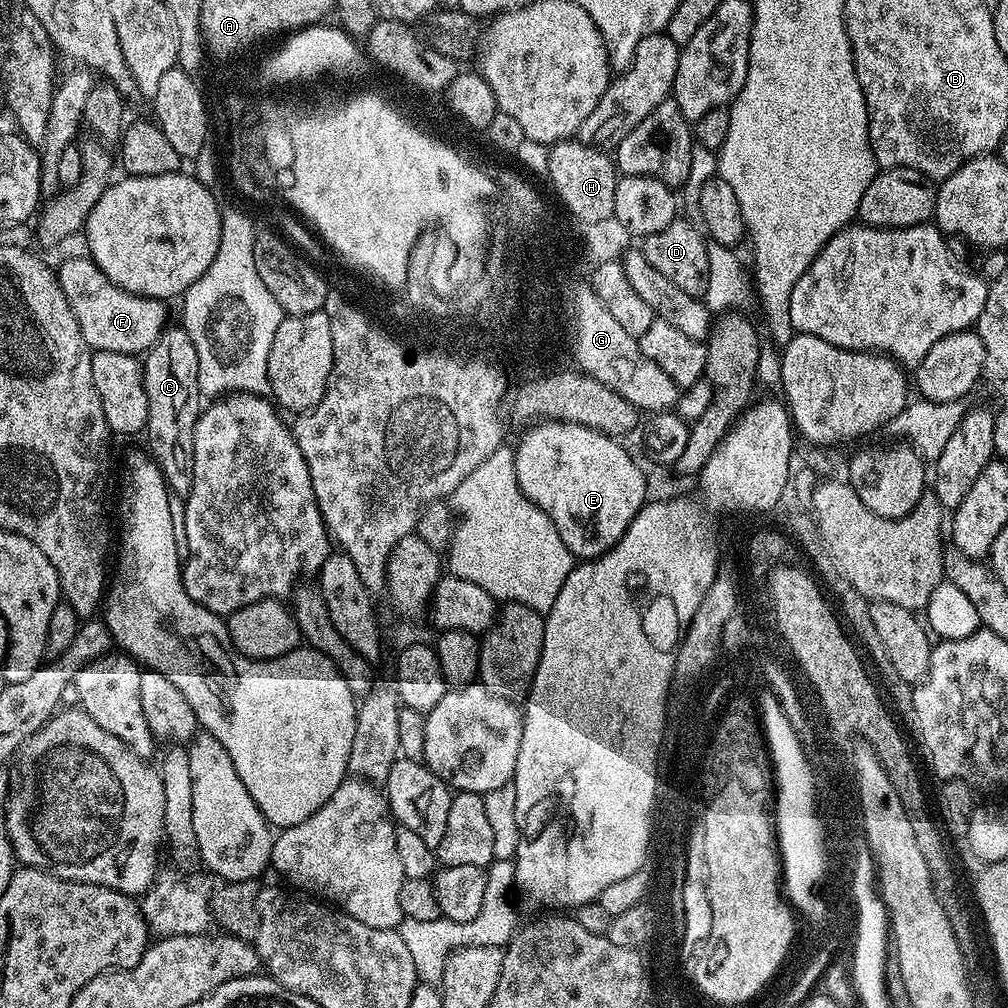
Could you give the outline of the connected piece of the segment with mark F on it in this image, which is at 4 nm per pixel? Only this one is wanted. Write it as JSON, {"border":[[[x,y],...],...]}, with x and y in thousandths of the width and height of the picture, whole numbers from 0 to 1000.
{"border":[[[86,253],[71,254],[58,262],[58,273],[62,292],[77,315],[77,327],[85,335],[85,343],[92,349],[113,347],[113,351],[129,351],[138,354],[146,349],[161,332],[167,317],[168,303],[161,298],[150,298],[148,294],[135,294],[121,288]]]}

